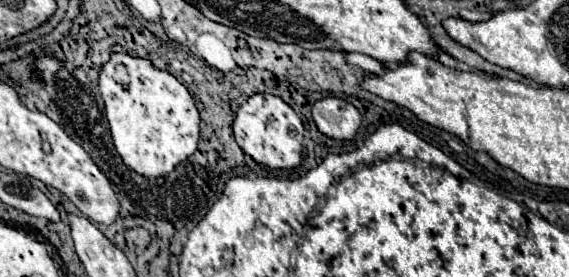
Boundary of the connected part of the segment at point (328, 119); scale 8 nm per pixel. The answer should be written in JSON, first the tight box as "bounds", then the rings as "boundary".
{"bounds":[313,96,361,140],"boundary":[[[337,96],[317,100],[313,104],[313,120],[325,136],[337,140],[351,140],[361,126],[359,110],[351,102]]]}

